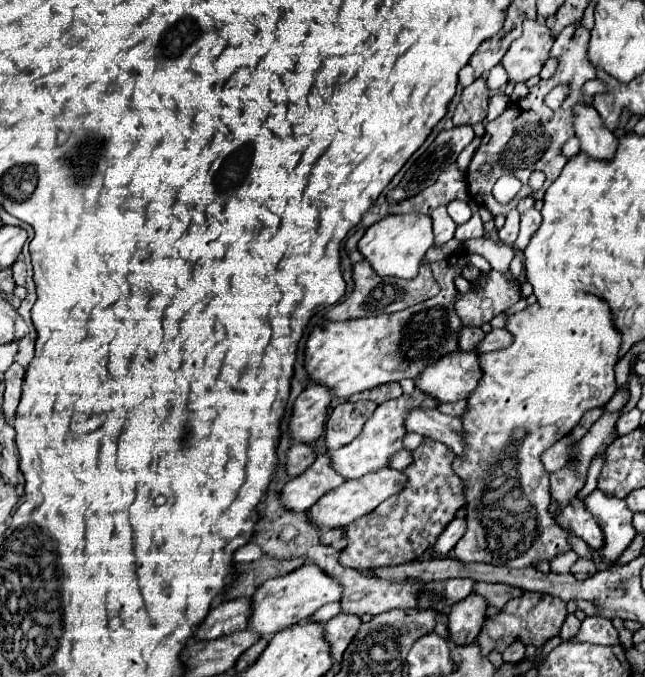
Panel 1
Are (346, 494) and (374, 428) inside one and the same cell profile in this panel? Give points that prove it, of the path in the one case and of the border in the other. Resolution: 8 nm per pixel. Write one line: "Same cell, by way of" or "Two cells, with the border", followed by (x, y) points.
Two cells, with the border (346, 480), (358, 479), (359, 477), (366, 476), (367, 473), (372, 473), (378, 471), (379, 469), (389, 466)

